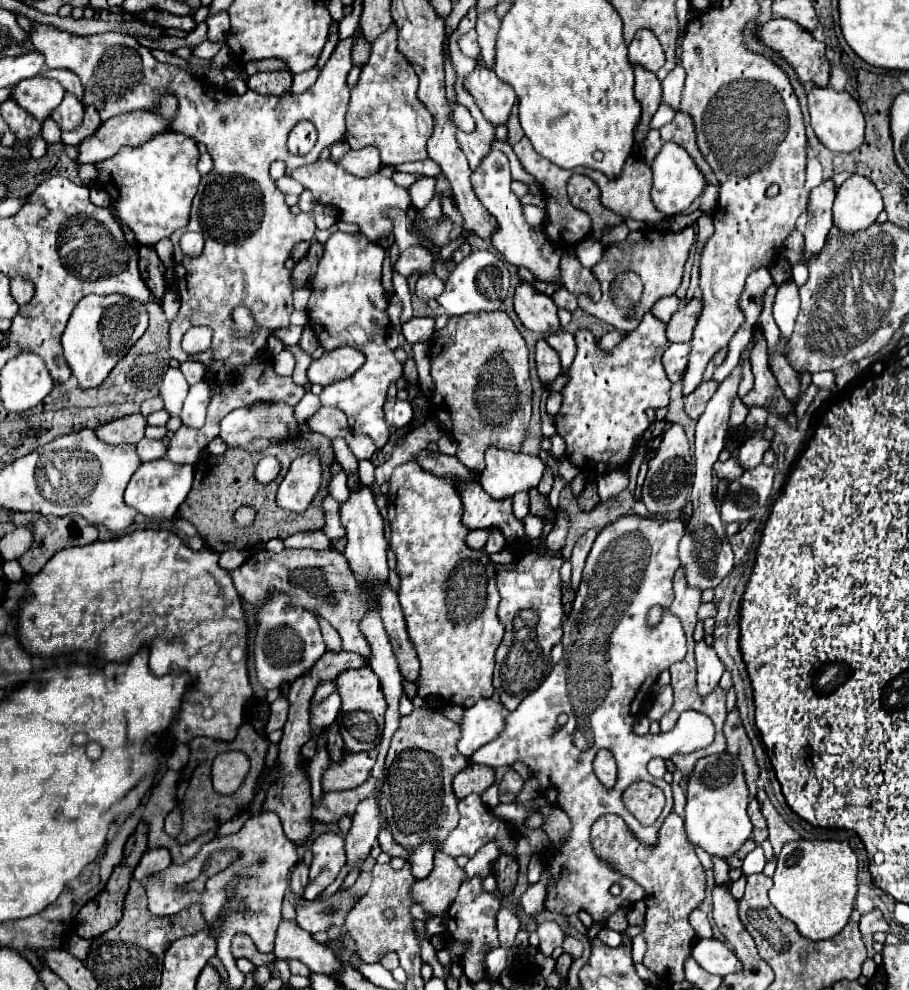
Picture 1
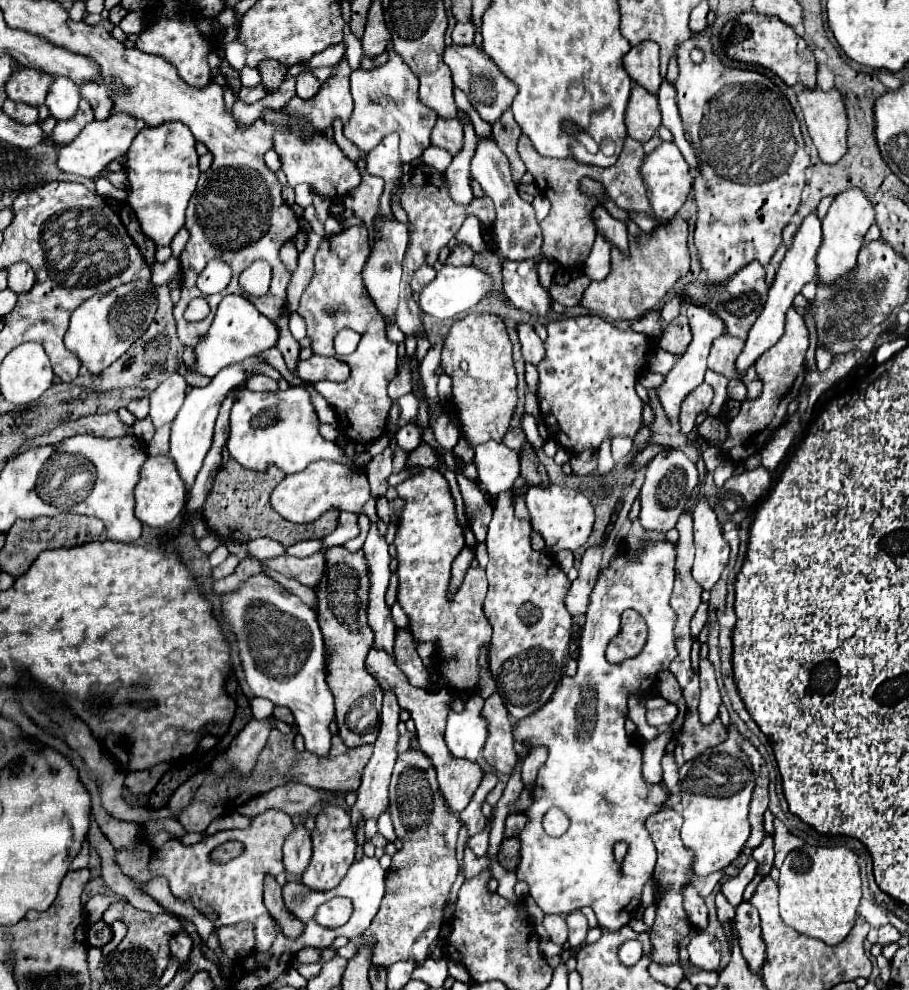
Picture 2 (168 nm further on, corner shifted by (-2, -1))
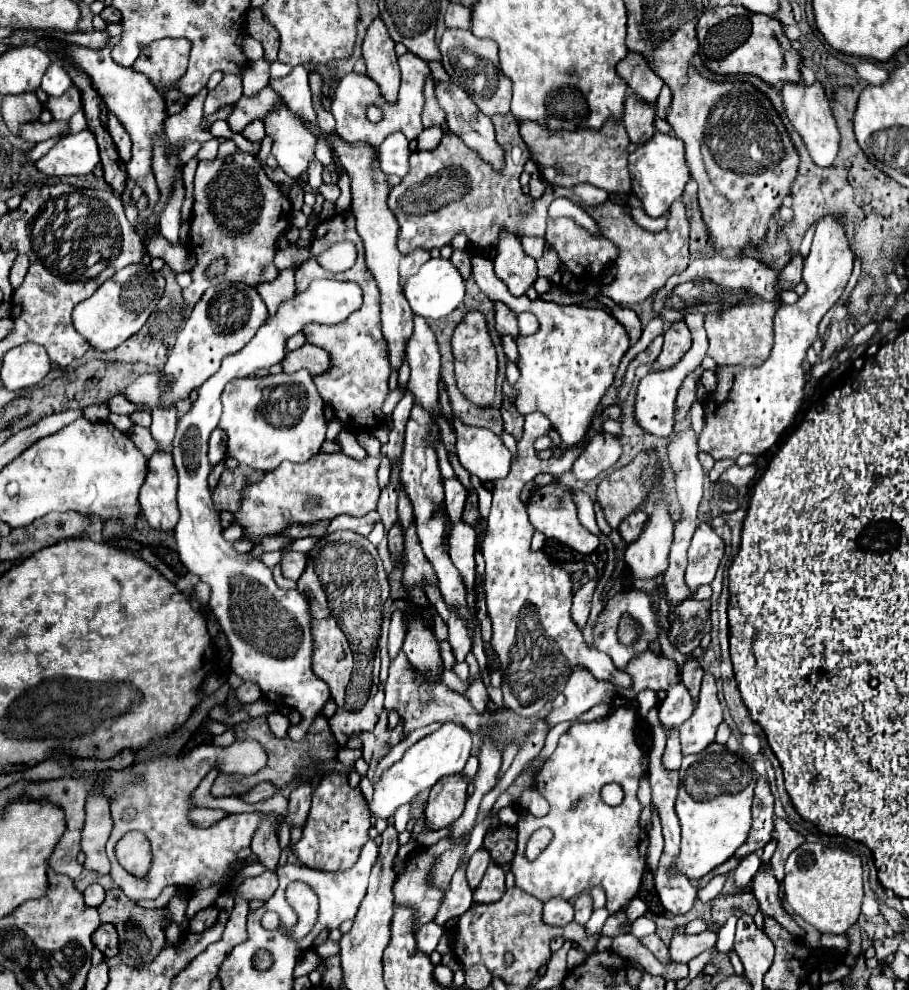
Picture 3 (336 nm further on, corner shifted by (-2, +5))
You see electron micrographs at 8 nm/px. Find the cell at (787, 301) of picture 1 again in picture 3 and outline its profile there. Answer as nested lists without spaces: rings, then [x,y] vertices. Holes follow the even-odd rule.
[[[826,214],[816,224],[814,242],[810,254],[804,262],[802,280],[808,292],[792,306],[782,304],[774,316],[774,348],[768,360],[758,368],[716,368],[718,390],[714,392],[714,402],[718,404],[712,418],[706,418],[698,448],[708,452],[714,460],[732,458],[748,452],[760,456],[770,446],[774,446],[780,434],[790,426],[804,398],[804,370],[802,362],[806,350],[814,344],[818,336],[818,324],[822,316],[838,302],[842,296],[854,266],[854,248],[846,234],[846,224],[840,216]]]

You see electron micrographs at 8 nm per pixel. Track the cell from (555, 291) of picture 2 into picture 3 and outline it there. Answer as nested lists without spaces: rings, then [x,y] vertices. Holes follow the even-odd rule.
[[[546,246],[544,256],[538,260],[538,276],[550,278],[556,270],[558,270],[558,256],[554,254],[554,250],[550,246]]]

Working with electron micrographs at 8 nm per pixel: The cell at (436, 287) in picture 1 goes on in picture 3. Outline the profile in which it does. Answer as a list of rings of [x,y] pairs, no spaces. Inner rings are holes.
[[[414,250],[408,256],[402,256],[402,260],[400,260],[400,276],[402,276],[402,280],[416,274],[420,270],[420,266],[424,262],[428,262],[428,260],[430,260],[430,252],[426,252],[426,250]]]

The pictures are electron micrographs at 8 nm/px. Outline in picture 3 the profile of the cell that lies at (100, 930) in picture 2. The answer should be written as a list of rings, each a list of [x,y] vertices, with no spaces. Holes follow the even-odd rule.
[[[100,924],[92,936],[92,942],[108,958],[118,954],[118,934],[114,930],[114,924]]]

